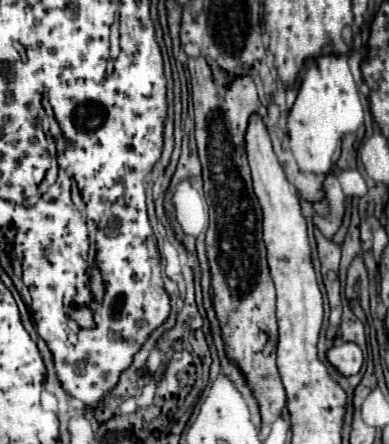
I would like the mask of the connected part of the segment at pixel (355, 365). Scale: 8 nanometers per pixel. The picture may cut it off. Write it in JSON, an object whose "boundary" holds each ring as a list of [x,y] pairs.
{"boundary":[[[339,343],[329,349],[327,359],[343,373],[343,375],[357,375],[363,367],[363,351],[357,343]]]}

